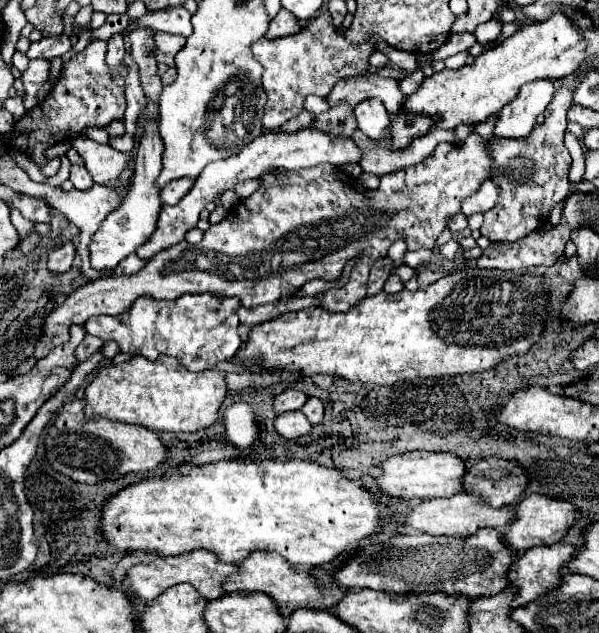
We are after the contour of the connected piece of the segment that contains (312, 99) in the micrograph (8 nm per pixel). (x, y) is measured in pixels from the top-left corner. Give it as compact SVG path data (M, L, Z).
M309 96L305 102L305 110L313 112L313 114L325 112L327 108L329 108L329 102L327 102L327 98L321 98L321 96Z

